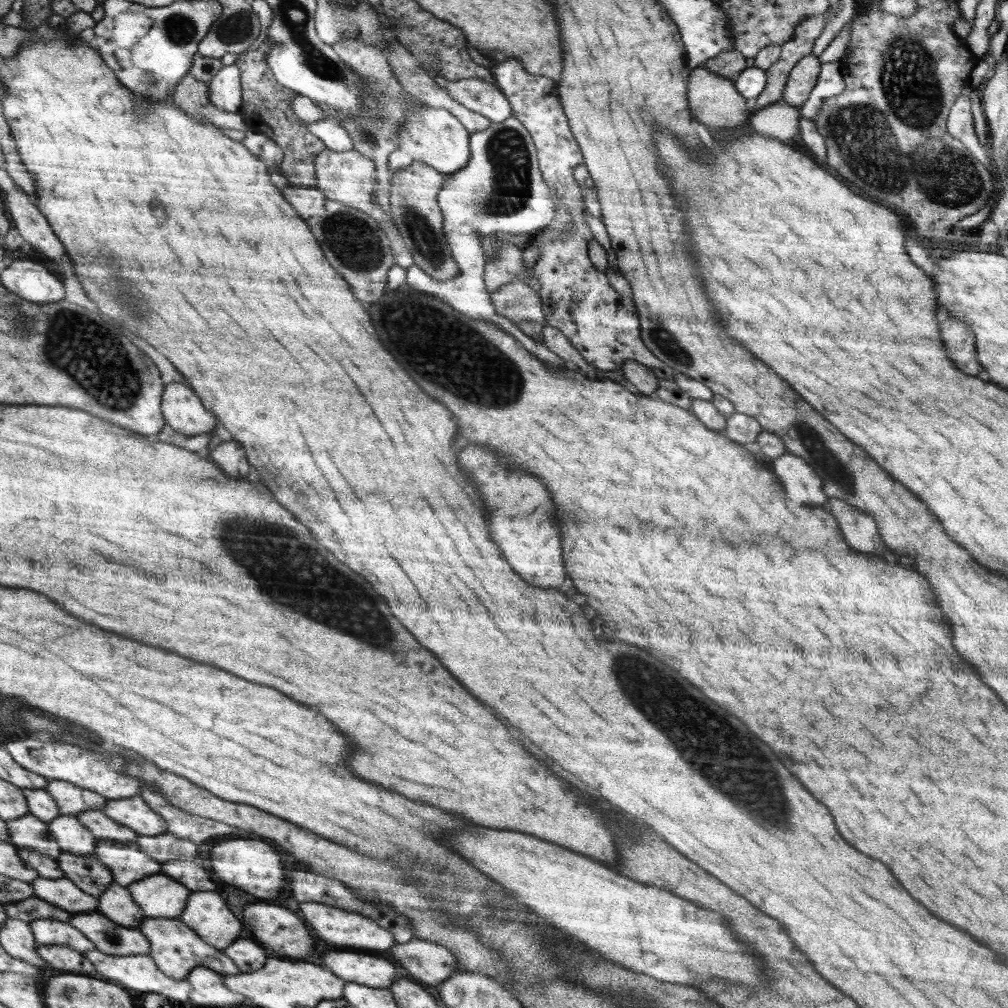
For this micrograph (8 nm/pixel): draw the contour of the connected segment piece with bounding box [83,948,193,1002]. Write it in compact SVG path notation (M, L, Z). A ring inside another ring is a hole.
M94 949L83 953L83 955L94 965L95 971L99 977L116 983L120 983L122 987L128 987L130 990L142 990L142 992L155 992L166 996L170 1002L190 1002L190 994L193 985L186 978L178 980L169 977L155 963L155 959L150 955L130 955L130 956L112 956L108 953L100 952Z

